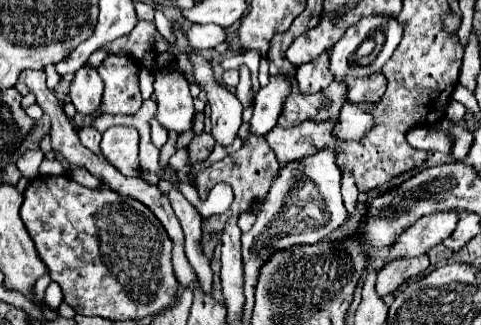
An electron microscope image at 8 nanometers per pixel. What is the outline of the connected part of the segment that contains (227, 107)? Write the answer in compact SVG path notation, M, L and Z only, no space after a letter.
M173 26L173 32L177 36L179 50L185 52L187 56L191 56L191 60L195 64L195 78L201 84L201 88L207 92L207 102L211 106L211 136L215 138L217 144L227 148L227 146L233 144L233 140L237 136L237 130L241 126L243 106L235 98L233 92L229 92L225 86L219 86L215 82L211 64L205 62L205 58L197 56L195 50L191 50L187 46L187 40L183 38L183 30Z

